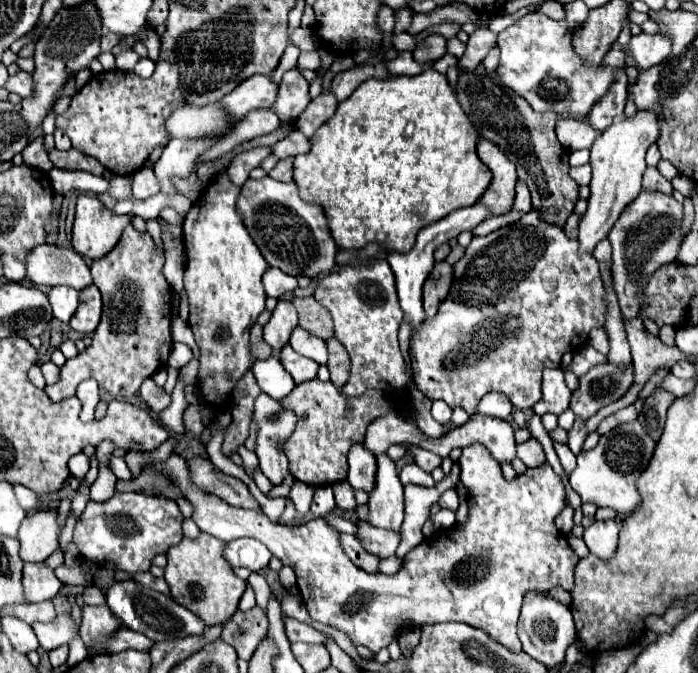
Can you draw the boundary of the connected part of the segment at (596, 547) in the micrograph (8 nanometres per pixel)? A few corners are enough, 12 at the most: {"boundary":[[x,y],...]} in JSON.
{"boundary":[[596,520],[584,530],[592,554],[608,560],[618,546],[614,520]]}

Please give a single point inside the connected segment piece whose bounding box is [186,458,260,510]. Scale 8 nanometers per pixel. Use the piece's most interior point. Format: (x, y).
(203, 473)

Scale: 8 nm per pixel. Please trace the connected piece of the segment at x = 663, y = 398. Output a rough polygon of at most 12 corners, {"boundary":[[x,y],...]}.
{"boundary":[[658,388],[644,400],[638,422],[654,442],[662,436],[666,410],[676,398]]}

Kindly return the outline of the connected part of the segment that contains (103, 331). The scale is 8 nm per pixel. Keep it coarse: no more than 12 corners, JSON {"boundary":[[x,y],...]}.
{"boundary":[[148,232],[92,262],[102,320],[52,402],[94,378],[132,398],[172,350],[172,288]]}

